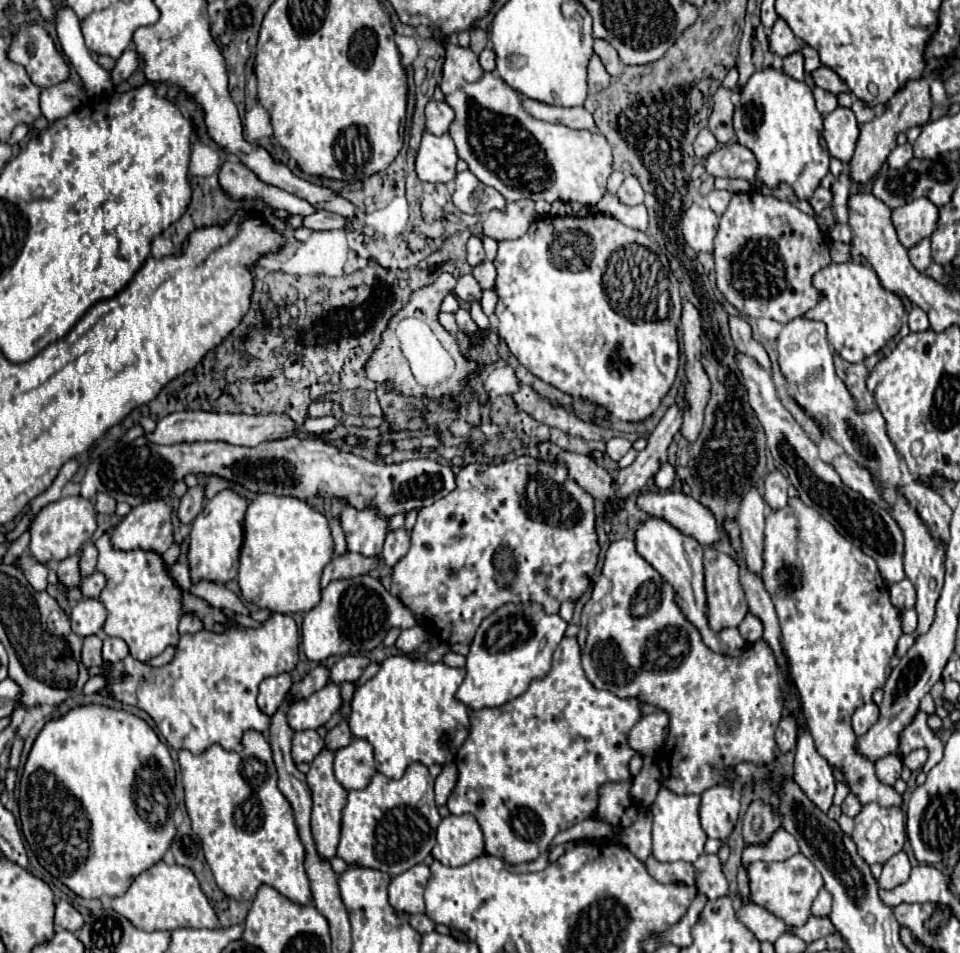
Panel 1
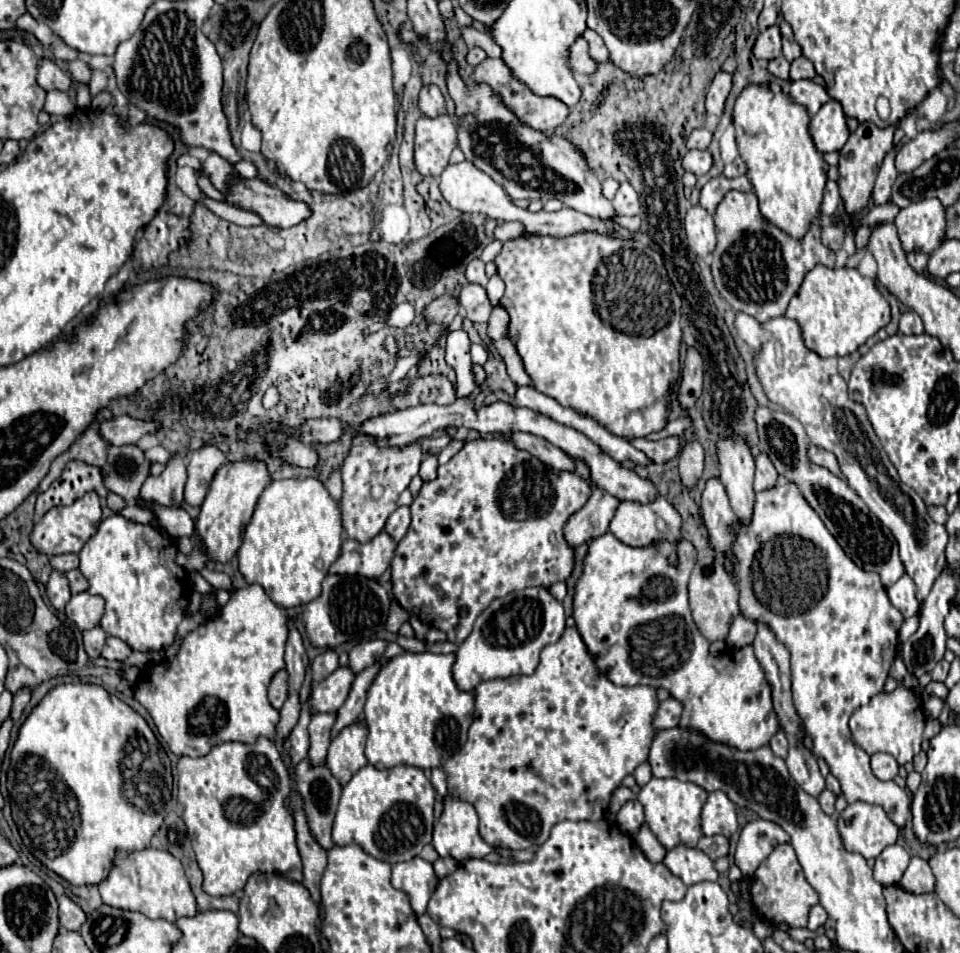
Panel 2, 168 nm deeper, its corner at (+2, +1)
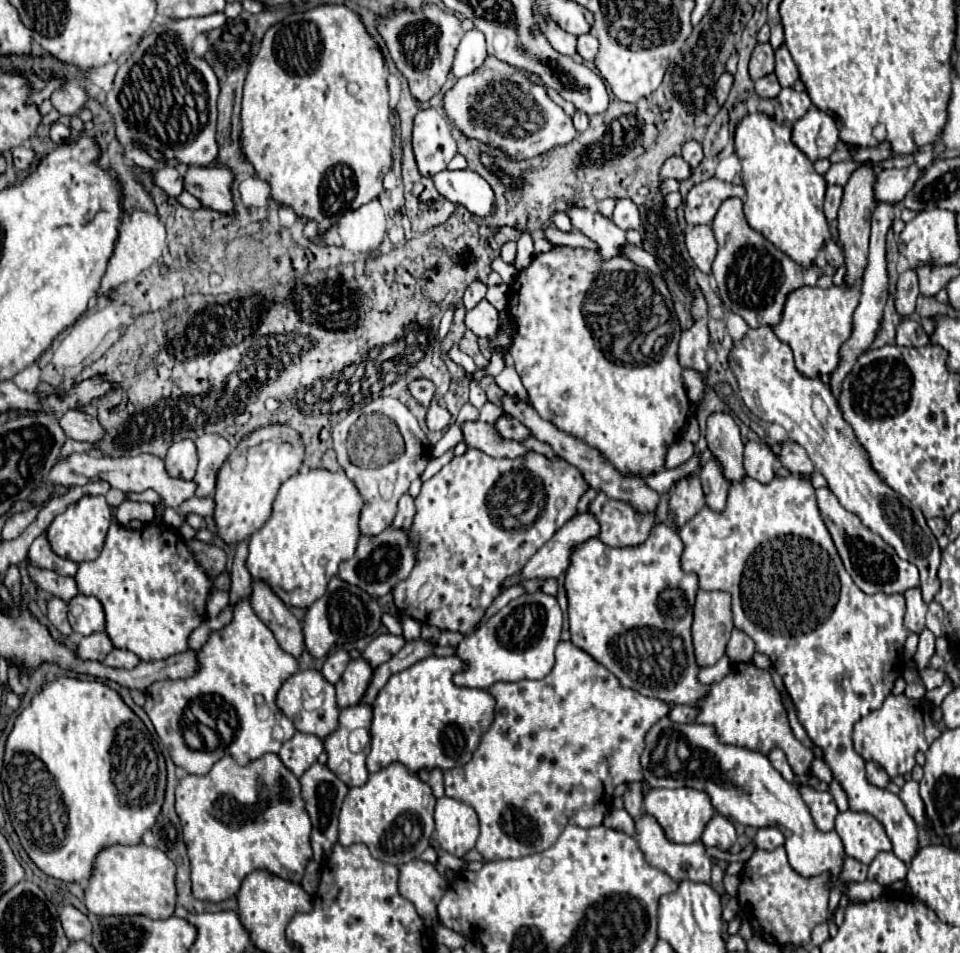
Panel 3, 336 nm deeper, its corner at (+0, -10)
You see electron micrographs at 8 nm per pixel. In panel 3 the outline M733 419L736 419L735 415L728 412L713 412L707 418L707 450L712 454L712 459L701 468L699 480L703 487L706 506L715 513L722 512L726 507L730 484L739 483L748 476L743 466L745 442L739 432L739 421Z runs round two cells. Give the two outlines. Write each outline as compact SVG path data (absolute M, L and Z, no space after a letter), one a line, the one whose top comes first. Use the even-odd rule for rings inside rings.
M713 412L707 418L706 436L712 459L718 460L722 473L730 484L739 483L747 477L744 471L744 447L739 421L728 412Z
M710 459L705 467L701 468L699 480L706 506L715 513L722 512L727 505L730 483L726 481L718 460Z

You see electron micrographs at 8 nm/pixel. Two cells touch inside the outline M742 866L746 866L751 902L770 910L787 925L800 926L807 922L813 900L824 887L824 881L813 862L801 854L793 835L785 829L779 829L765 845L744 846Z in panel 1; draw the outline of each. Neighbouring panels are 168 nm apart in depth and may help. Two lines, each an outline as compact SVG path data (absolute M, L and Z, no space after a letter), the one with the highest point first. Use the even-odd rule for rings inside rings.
M779 829L765 845L747 845L742 851L742 866L754 861L781 862L800 852L797 840L785 829Z
M801 852L781 862L754 861L746 865L748 876L750 901L761 905L782 918L787 925L800 926L811 916L813 900L824 887L821 873L817 871L813 862Z

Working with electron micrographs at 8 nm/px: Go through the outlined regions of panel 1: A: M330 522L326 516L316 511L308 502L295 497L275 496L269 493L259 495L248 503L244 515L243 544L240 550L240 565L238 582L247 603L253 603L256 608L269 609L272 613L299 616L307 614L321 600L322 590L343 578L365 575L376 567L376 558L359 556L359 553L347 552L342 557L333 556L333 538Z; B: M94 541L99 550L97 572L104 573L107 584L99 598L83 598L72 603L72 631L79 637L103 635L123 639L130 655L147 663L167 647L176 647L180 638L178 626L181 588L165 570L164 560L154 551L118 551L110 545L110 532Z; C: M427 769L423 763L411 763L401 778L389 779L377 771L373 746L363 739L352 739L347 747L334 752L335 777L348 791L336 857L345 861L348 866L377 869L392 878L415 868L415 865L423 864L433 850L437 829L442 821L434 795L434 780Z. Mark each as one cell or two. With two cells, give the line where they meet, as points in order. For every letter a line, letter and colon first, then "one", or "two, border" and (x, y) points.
A: two, border (333, 556), (323, 567), (320, 574), (319, 586), (322, 589)
B: two, border (98, 598), (107, 611), (100, 630), (101, 632)
C: two, border (378, 772), (363, 788), (348, 791)

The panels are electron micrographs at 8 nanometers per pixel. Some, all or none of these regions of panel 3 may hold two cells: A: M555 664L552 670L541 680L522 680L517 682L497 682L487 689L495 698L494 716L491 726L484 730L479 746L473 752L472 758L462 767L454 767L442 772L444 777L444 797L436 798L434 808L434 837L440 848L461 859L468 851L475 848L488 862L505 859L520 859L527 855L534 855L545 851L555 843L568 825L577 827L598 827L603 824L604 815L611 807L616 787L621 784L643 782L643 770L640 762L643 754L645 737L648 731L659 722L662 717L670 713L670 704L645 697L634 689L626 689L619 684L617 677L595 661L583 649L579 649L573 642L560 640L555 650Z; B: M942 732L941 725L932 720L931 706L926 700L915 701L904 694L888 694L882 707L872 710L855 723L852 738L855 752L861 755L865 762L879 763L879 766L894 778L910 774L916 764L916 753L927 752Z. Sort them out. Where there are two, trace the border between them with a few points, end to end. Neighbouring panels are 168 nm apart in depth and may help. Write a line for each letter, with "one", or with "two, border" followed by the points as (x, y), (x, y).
A: two, border (444, 796), (466, 802), (476, 813), (479, 834), (475, 847)
B: one

